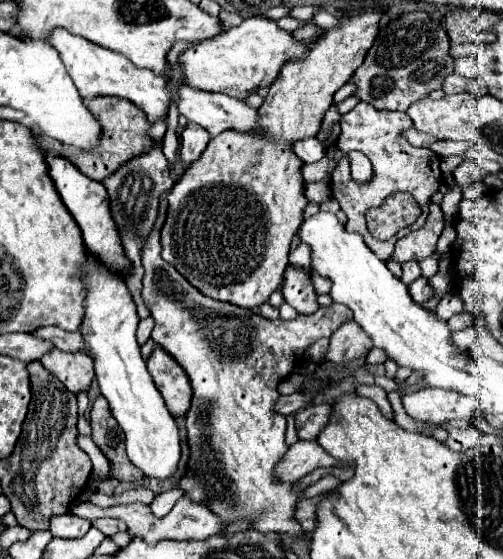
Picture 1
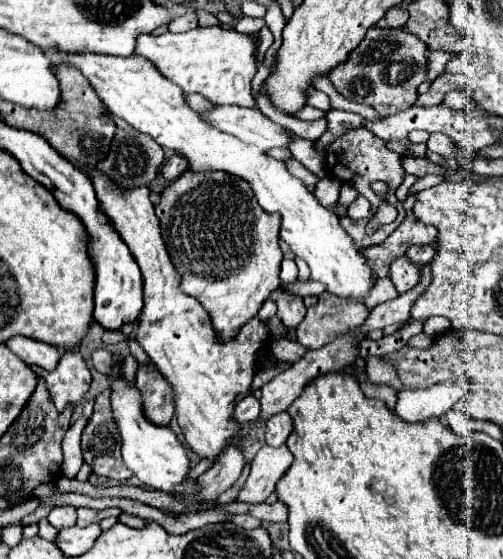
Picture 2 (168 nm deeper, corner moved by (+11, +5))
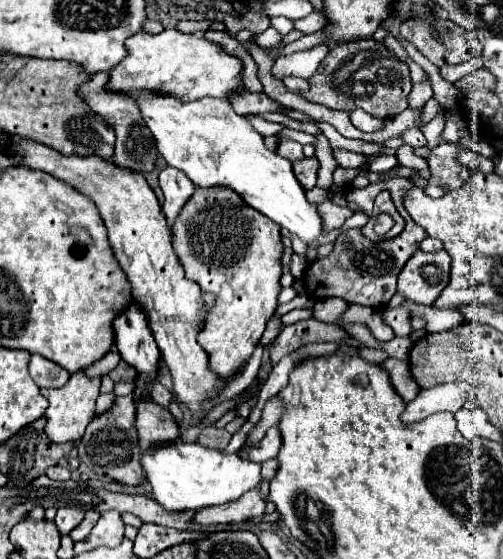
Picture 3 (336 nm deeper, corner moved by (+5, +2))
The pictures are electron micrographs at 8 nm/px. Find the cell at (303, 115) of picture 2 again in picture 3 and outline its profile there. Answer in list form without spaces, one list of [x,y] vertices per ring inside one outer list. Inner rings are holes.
[[[243,92],[239,96],[233,96],[233,108],[237,114],[263,114],[263,112],[279,112],[285,114],[287,108],[281,106],[279,102],[271,100],[267,94],[251,94],[251,92]]]

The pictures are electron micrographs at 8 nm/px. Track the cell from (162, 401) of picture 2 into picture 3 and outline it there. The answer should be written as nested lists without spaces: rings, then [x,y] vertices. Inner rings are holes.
[[[153,400],[137,402],[137,432],[141,450],[157,446],[157,442],[173,442],[179,438],[179,426],[173,414]]]

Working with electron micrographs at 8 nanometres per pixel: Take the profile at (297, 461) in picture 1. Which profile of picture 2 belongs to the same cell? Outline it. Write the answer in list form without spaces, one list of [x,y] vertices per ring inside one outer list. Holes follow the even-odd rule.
[[[269,445],[261,447],[259,453],[251,461],[251,473],[237,493],[235,501],[237,503],[261,503],[265,501],[277,483],[281,475],[289,469],[289,463],[293,461],[293,455],[289,455],[289,449],[285,445],[273,449]]]

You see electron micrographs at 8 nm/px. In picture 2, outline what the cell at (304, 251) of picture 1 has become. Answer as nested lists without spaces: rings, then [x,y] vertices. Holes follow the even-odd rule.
[[[285,259],[283,265],[281,265],[281,281],[283,283],[289,283],[289,281],[295,281],[297,279],[297,265],[293,259]]]

